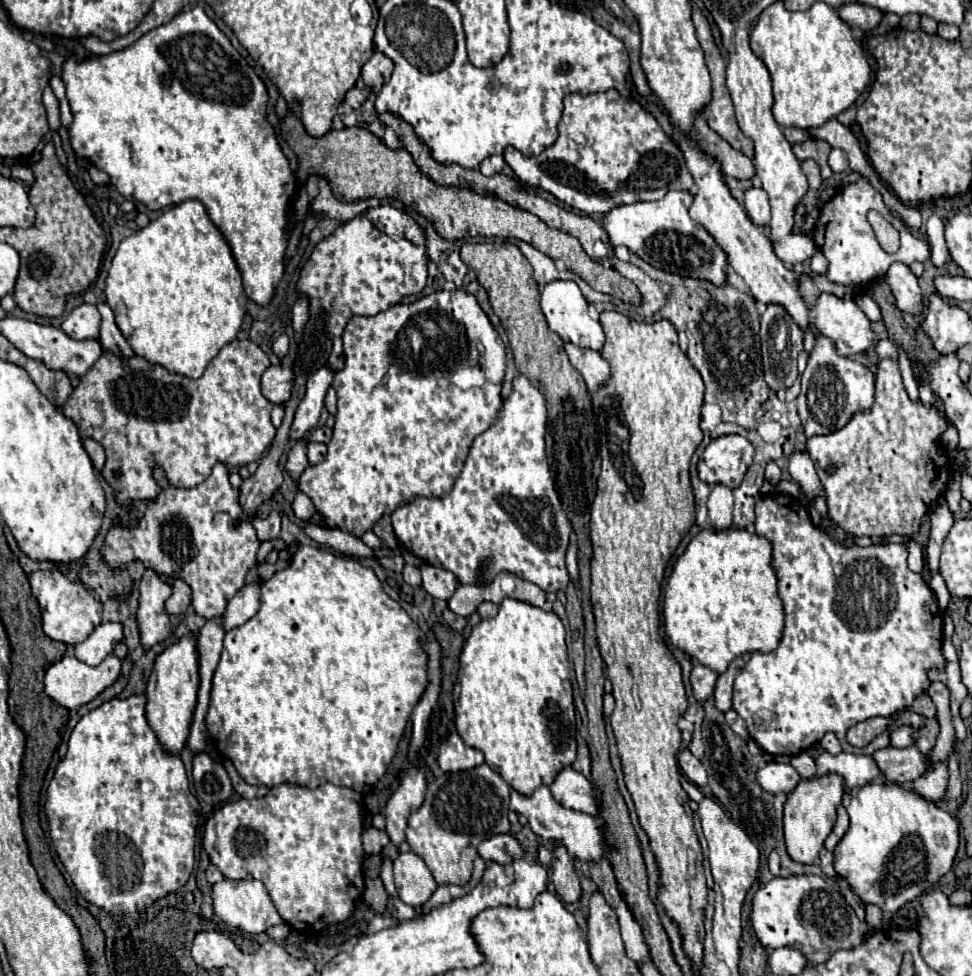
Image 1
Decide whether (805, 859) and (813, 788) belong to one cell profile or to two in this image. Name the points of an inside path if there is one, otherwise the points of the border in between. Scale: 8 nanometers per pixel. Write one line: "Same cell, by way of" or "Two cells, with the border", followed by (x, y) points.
Same cell, by way of (806, 858), (799, 819)

